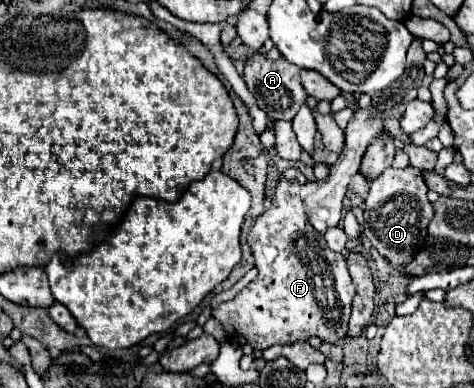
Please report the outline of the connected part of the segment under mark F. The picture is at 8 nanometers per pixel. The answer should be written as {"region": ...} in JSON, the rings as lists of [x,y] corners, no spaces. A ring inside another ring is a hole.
{"region":[[[283,176],[279,178],[273,194],[273,206],[257,218],[247,236],[247,244],[253,252],[255,268],[259,272],[255,280],[251,280],[233,300],[227,300],[213,310],[213,316],[223,324],[229,338],[239,344],[251,344],[255,350],[267,350],[275,344],[287,344],[293,340],[309,340],[311,336],[319,336],[323,342],[335,344],[347,336],[355,286],[351,282],[345,258],[333,252],[325,244],[325,238],[309,224],[299,198],[299,188],[299,180],[287,180]]]}

